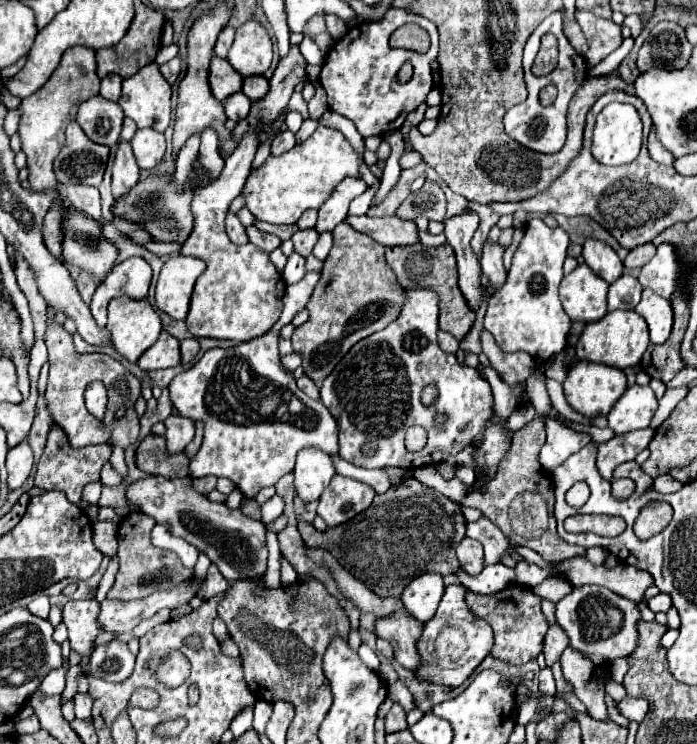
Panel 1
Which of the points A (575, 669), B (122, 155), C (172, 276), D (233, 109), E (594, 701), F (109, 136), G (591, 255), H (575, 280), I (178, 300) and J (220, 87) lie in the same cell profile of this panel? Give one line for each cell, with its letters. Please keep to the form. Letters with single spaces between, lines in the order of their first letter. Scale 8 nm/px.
A E
B
C I
D
F
G
H
J

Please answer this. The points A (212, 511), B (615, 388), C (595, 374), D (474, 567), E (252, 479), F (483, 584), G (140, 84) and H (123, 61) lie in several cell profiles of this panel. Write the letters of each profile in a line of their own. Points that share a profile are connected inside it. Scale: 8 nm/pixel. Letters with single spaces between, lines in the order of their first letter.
A
B C
D
E
F
G
H

